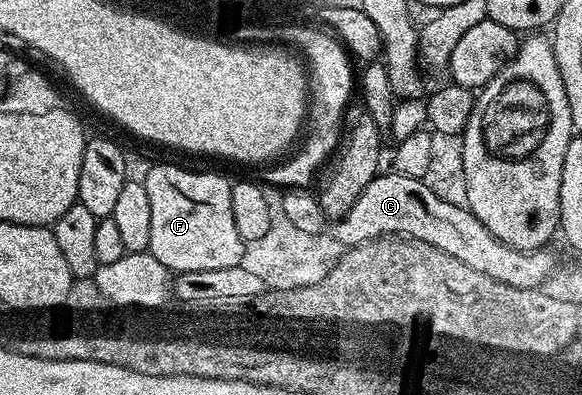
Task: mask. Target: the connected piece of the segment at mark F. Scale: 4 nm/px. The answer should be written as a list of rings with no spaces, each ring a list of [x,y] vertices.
[[[158,162],[145,181],[147,198],[151,204],[151,241],[148,252],[162,262],[171,273],[231,269],[240,267],[246,243],[235,229],[235,216],[231,214],[233,183],[213,171],[188,171],[173,163]]]

